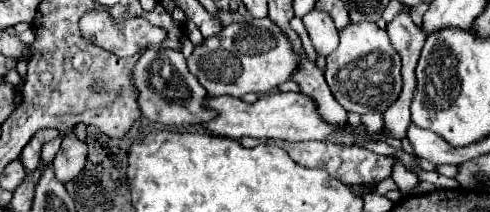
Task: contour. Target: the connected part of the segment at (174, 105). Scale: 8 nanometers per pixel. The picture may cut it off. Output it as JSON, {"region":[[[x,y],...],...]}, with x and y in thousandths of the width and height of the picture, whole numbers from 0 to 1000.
{"region":[[[331,226],[294,236],[269,330],[269,368],[282,425],[286,528],[310,575],[327,575],[347,604],[388,604],[408,594],[412,575],[437,557],[437,528],[412,500],[424,453],[420,425],[412,425],[408,387],[384,340],[380,283],[363,236],[331,236]]]}

